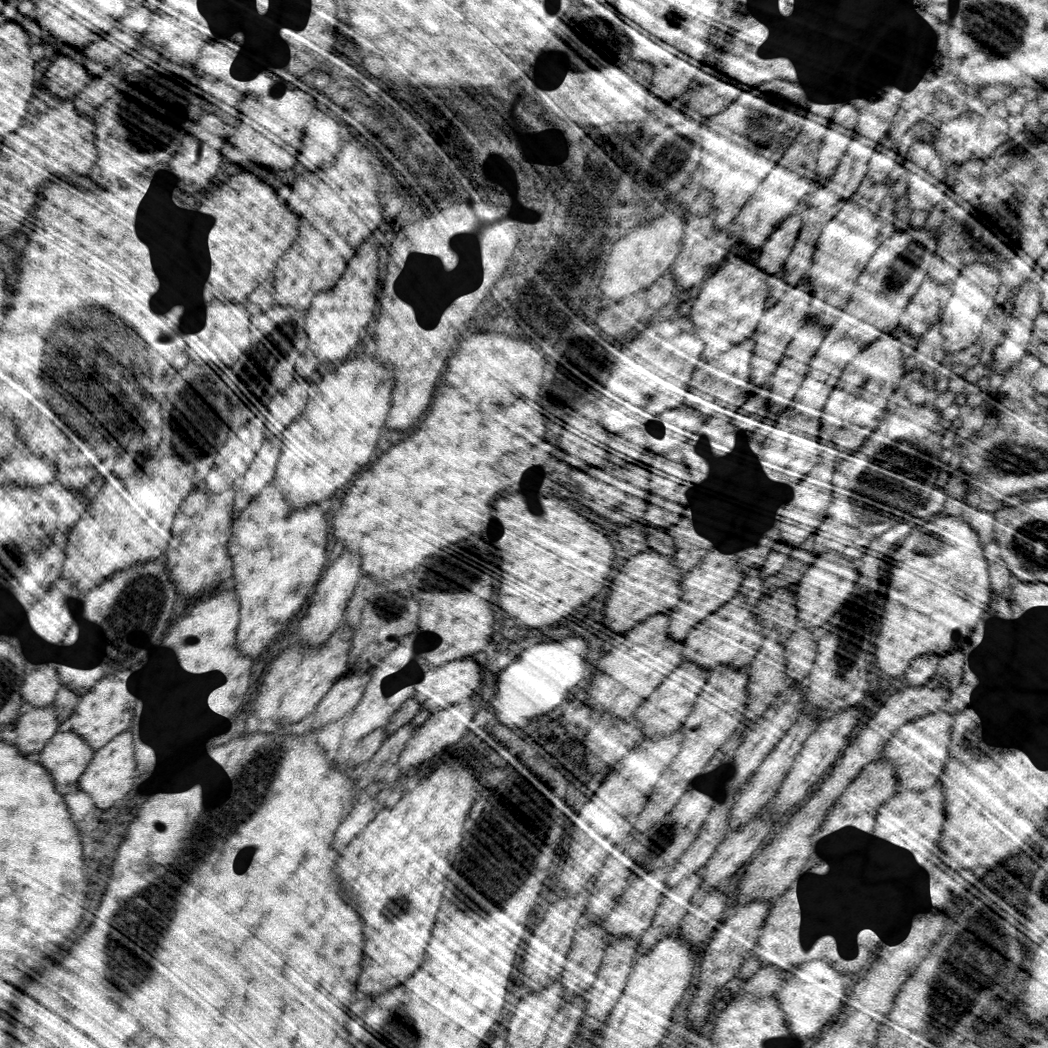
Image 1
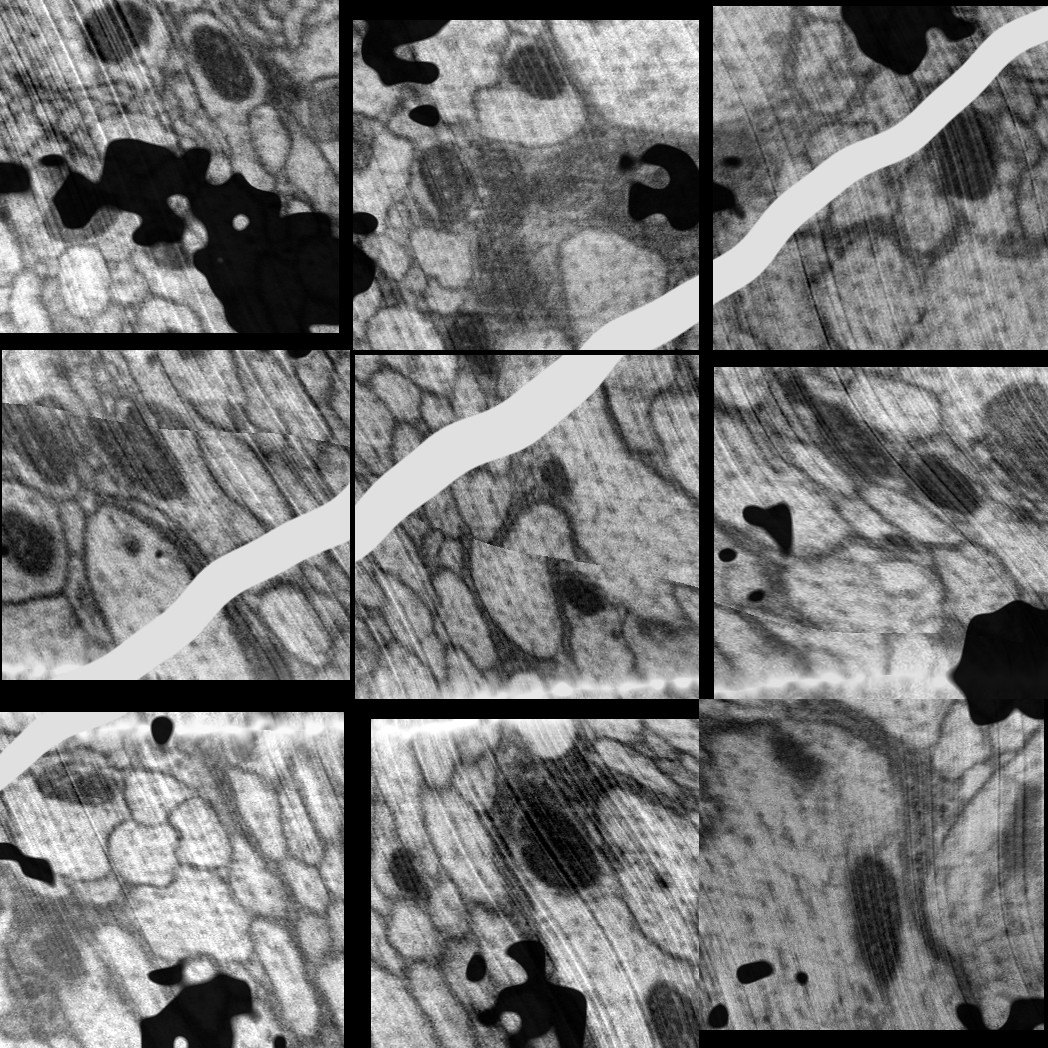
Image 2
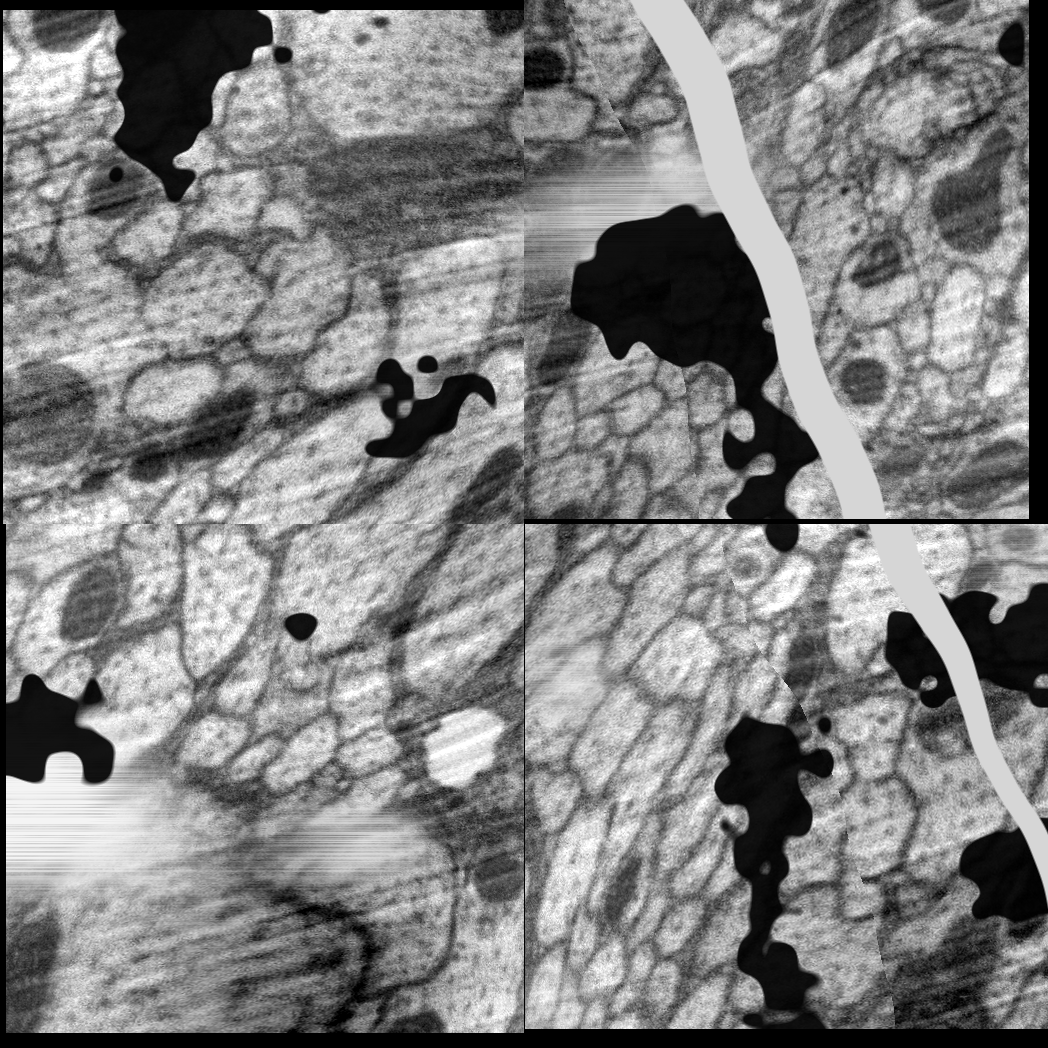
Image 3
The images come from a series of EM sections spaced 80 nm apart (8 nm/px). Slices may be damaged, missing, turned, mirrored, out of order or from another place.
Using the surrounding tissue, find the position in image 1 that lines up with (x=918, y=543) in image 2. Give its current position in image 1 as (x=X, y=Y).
(x=229, y=500)

